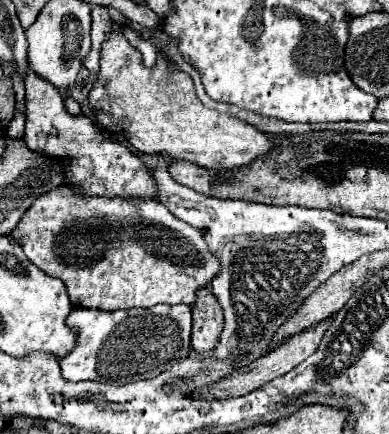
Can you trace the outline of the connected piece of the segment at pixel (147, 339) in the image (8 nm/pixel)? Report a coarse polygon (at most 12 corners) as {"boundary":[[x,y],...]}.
{"boundary":[[76,307],[66,381],[124,385],[188,357],[192,307]]}

